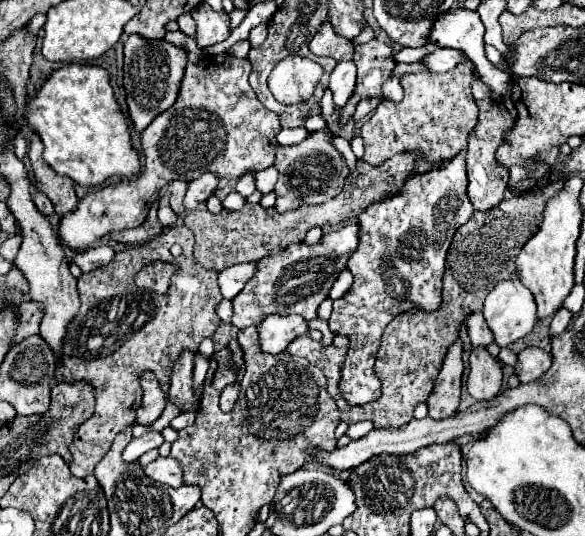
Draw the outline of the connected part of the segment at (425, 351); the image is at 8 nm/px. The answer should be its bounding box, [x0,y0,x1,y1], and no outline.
[287,180,565,428]

